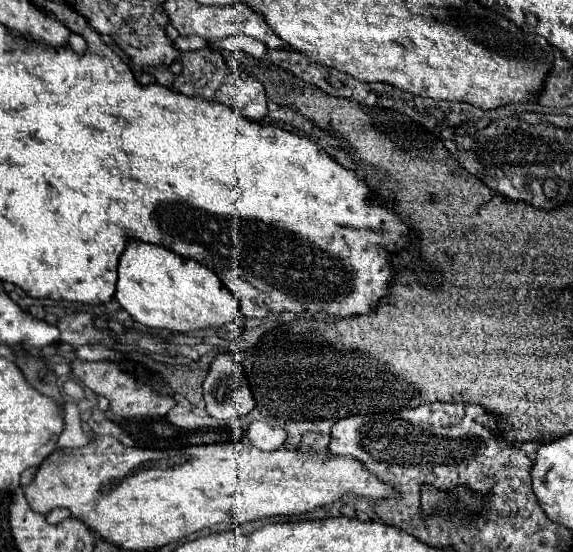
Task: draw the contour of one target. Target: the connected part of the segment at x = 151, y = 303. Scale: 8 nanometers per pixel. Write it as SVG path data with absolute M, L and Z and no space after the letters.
M134 238L126 242L120 256L114 298L136 322L172 332L190 332L228 324L240 308L238 298L222 284L222 280L218 280L218 276L214 276L210 268L162 246Z

